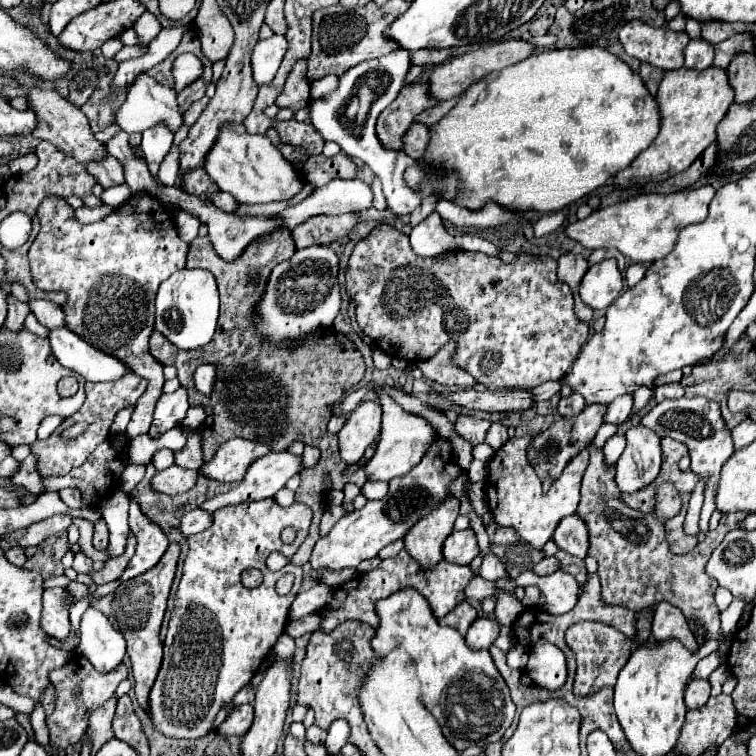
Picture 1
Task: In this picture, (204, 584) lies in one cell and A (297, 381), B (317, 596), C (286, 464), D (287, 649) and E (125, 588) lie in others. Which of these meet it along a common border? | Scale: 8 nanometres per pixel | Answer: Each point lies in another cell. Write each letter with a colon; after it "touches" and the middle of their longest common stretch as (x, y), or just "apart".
A: touches (307, 532)
B: touches (290, 605)
C: touches (243, 502)
D: touches (275, 642)
E: touches (155, 677)

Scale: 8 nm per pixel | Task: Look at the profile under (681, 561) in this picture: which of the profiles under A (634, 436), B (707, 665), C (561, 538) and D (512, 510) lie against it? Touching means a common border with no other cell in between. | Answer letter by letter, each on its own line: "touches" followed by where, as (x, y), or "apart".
A: touches (615, 479)
B: touches (719, 656)
C: touches (586, 529)
D: touches (581, 480)

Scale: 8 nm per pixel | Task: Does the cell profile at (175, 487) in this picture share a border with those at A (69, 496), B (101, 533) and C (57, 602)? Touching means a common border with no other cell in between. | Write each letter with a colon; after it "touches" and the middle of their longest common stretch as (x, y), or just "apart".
A: apart
B: apart
C: apart

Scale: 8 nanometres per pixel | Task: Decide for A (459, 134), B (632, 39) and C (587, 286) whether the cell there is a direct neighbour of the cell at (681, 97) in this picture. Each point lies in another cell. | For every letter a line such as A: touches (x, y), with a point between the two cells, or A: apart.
A: touches (650, 142)
B: touches (674, 68)
C: apart

